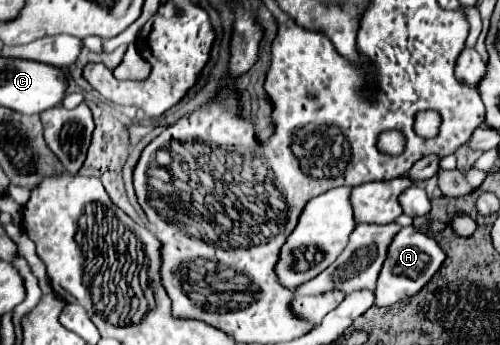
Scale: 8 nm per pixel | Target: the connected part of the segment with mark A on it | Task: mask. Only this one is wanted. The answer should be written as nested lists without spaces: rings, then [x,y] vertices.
[[[402,228],[388,246],[388,256],[384,260],[384,268],[380,270],[376,290],[374,290],[374,304],[376,306],[392,306],[398,300],[414,296],[422,290],[422,286],[438,272],[440,264],[444,262],[444,252],[428,234],[410,228]]]

